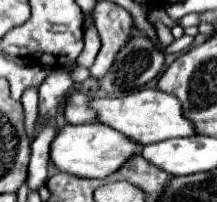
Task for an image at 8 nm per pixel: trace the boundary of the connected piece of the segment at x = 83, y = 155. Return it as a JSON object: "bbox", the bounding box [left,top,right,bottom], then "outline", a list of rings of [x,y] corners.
{"bbox":[51,123,143,179],"outline":[[[103,123],[67,125],[55,135],[51,143],[51,161],[59,171],[89,179],[105,179],[117,169],[121,169],[123,163],[129,161],[129,157],[139,155],[141,149],[143,145],[133,143],[131,139],[127,139],[127,135],[119,135],[119,131],[113,131]]]}

